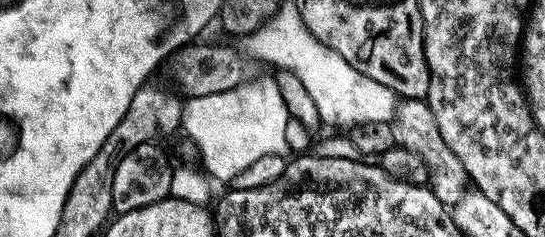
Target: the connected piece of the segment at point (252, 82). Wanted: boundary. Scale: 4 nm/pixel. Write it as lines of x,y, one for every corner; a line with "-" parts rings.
250,78
245,83
231,90
223,90
223,94
203,94
188,97
181,106
181,128
194,140
205,162
204,171
214,181
232,182
246,166
251,166
258,158
266,154
285,156
290,151
287,142
287,122
291,119
287,106
283,106
283,94
279,94
276,79
257,80

